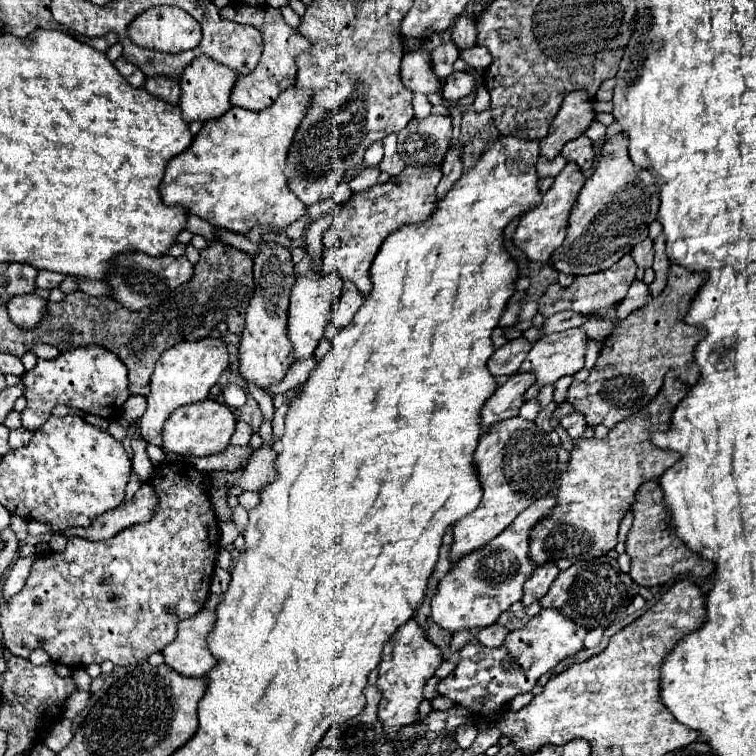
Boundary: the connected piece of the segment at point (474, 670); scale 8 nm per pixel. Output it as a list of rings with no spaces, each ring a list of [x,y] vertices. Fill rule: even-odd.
[[[542,609],[522,629],[510,631],[500,647],[488,649],[472,643],[466,645],[460,651],[462,659],[456,669],[446,679],[442,679],[436,689],[440,695],[470,709],[474,715],[492,717],[496,711],[502,711],[502,707],[506,707],[514,695],[532,691],[538,677],[548,673],[558,661],[578,653],[584,647],[584,635],[584,627],[562,617],[562,613],[556,609]],[[504,661],[510,661],[508,669],[502,667]]]

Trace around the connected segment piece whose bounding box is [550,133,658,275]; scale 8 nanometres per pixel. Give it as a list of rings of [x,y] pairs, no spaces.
[[[610,137],[594,165],[592,175],[580,189],[570,211],[566,239],[552,253],[552,267],[560,273],[590,275],[612,267],[620,257],[628,255],[634,245],[648,237],[648,225],[658,213],[658,189],[644,169],[634,167],[626,153],[626,137]]]

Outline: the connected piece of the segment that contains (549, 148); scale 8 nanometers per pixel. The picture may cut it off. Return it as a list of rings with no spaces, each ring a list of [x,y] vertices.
[[[578,91],[568,93],[550,125],[548,135],[540,141],[540,155],[546,159],[554,159],[562,151],[564,143],[584,133],[584,129],[592,119],[594,111],[590,97]]]

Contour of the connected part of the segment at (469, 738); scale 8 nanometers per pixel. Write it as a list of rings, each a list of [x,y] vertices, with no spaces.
[[[460,725],[454,733],[454,741],[458,743],[458,747],[468,749],[472,745],[472,741],[476,739],[476,735],[478,735],[478,731],[474,725]]]

